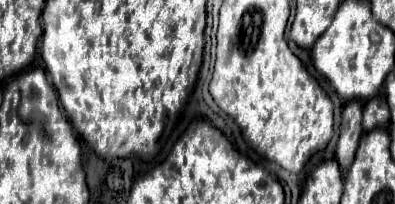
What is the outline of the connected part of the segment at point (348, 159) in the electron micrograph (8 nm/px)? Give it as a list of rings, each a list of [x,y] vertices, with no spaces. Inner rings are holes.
[[[352,101],[342,111],[342,125],[340,125],[340,139],[336,147],[336,159],[340,165],[340,171],[346,173],[352,165],[352,159],[356,155],[356,147],[362,137],[362,103]]]

